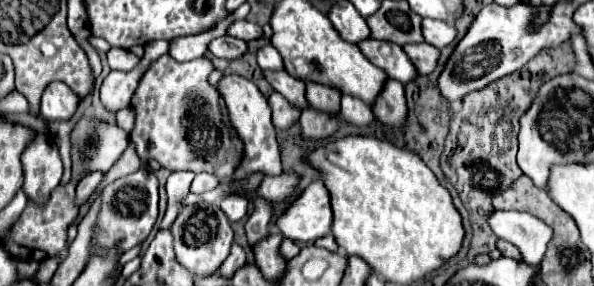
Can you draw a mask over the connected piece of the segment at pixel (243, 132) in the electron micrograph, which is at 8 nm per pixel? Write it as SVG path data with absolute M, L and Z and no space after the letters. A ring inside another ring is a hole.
M236 74L224 76L218 82L218 90L226 100L232 126L236 128L238 136L244 140L244 158L234 178L244 178L248 176L248 172L264 172L266 176L278 176L282 172L282 162L280 162L280 152L276 142L276 130L270 122L270 106L262 96L262 92L250 80Z

